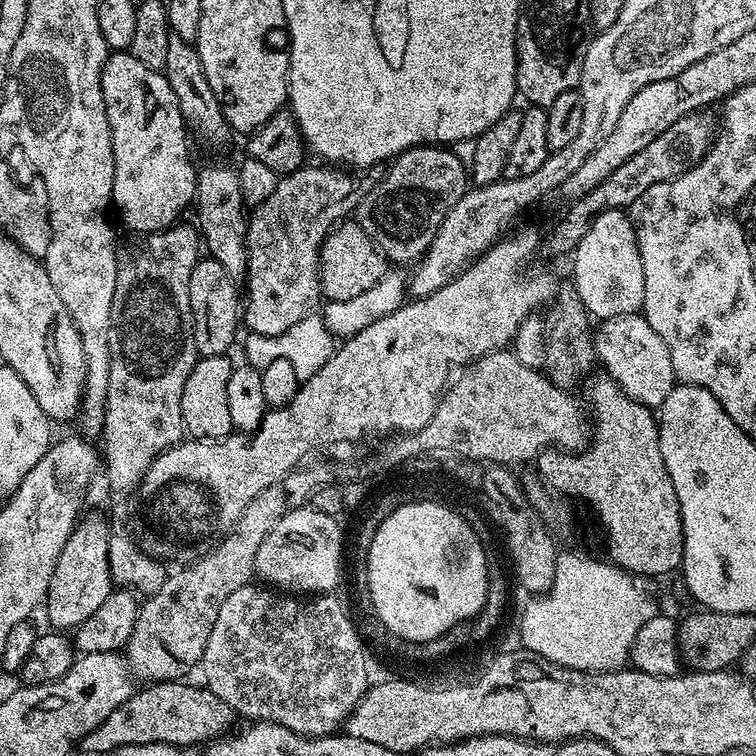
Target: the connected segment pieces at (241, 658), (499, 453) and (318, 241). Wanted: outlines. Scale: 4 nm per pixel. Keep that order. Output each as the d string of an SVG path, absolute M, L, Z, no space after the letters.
M249 582L238 590L234 590L234 594L230 594L230 598L222 602L222 610L218 610L218 618L214 618L214 630L210 630L210 638L206 642L202 661L203 683L211 692L218 694L218 698L222 698L222 702L226 702L226 706L230 706L237 717L245 716L245 721L286 726L286 730L296 732L300 736L331 736L339 733L348 715L354 710L354 706L358 706L358 702L368 691L370 679L368 680L368 660L364 657L366 644L357 636L353 636L357 625L348 617L347 610L334 597L335 595L332 594L320 594L315 598L297 598L292 594L281 594L271 587L261 586L256 582Z
M512 350L487 352L467 365L459 375L445 387L440 411L427 431L395 444L395 457L409 456L409 453L426 448L460 448L461 452L470 456L484 456L496 466L517 466L522 460L535 461L545 448L555 446L566 452L579 452L588 447L590 420L585 409L576 405L572 394L554 386L554 382L550 382L541 369L523 365Z
M302 166L296 172L280 176L274 194L266 202L251 209L247 217L248 233L244 241L248 251L248 270L242 277L242 324L249 333L258 336L277 336L294 322L313 311L312 303L321 299L320 290L320 248L329 232L345 218L351 217L366 194L385 174L383 167L377 166L353 174L340 166Z

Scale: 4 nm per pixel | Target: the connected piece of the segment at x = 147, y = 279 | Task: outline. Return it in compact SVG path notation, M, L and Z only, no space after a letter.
M177 222L170 228L164 228L161 232L147 233L148 245L137 250L133 256L123 257L118 268L118 283L114 286L114 302L110 310L110 382L106 390L106 406L104 407L104 448L102 444L102 462L108 468L108 484L112 487L112 496L116 500L124 500L128 495L135 493L140 486L140 480L150 470L152 463L163 452L170 450L175 444L185 439L184 423L182 422L182 386L186 386L186 378L190 378L190 370L197 362L198 355L194 346L194 330L192 329L192 314L190 304L190 272L202 252L202 237L191 223Z

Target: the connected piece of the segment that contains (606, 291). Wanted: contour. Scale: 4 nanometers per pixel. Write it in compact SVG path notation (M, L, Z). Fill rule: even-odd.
M605 208L599 212L586 234L582 234L582 242L578 242L572 258L571 279L593 317L609 320L643 309L646 278L642 274L642 254L636 245L636 231L627 211Z

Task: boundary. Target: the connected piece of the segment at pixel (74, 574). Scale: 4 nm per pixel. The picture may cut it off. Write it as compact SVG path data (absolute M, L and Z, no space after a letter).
M87 516L77 523L66 546L62 546L62 554L48 587L48 620L56 630L75 630L102 606L102 602L106 602L114 590L110 574L110 524L100 516Z

